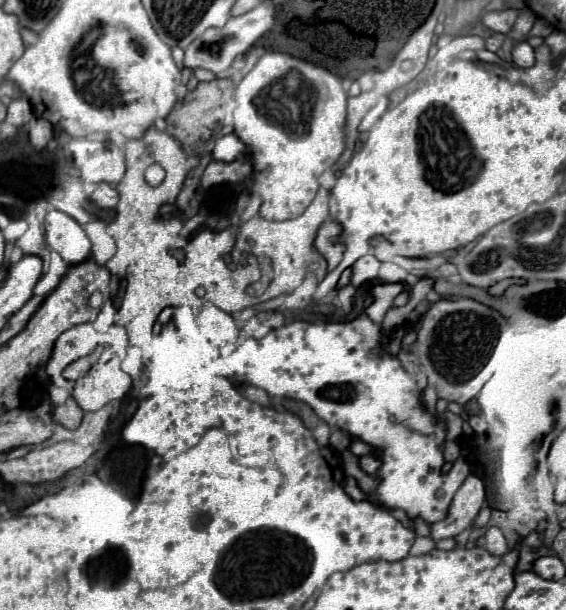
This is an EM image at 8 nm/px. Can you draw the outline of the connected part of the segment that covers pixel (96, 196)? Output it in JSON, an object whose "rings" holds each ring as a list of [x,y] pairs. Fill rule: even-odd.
{"rings":[[[98,184],[96,190],[90,194],[90,200],[98,208],[114,208],[118,202],[118,192],[110,184]]]}

